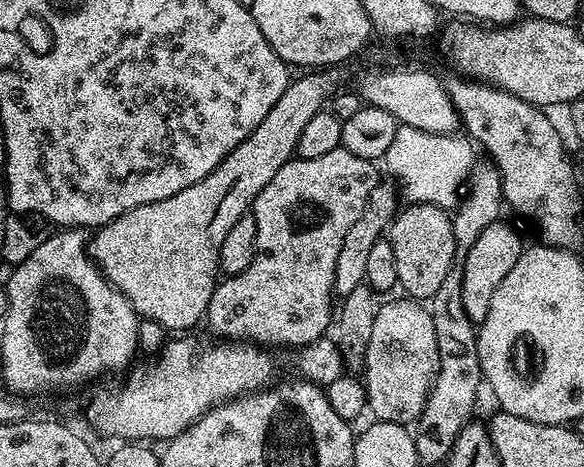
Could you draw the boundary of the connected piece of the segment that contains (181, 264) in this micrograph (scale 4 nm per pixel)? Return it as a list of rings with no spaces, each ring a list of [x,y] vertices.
[[[307,72],[304,74],[307,74],[304,78],[292,77],[288,81],[285,92],[281,92],[280,98],[277,99],[277,104],[273,104],[273,108],[269,108],[269,116],[265,116],[265,120],[261,120],[261,124],[257,124],[257,128],[251,135],[241,144],[237,144],[237,148],[233,152],[229,152],[229,156],[225,156],[225,160],[221,160],[221,164],[217,164],[217,168],[213,172],[209,172],[209,176],[197,180],[197,184],[189,184],[189,188],[181,188],[181,192],[177,192],[177,196],[169,196],[165,200],[157,200],[153,204],[141,204],[141,208],[133,208],[129,212],[117,216],[117,220],[100,226],[94,231],[95,238],[93,234],[89,242],[89,253],[92,260],[99,267],[99,273],[112,282],[131,302],[131,307],[135,309],[140,318],[157,320],[157,324],[161,324],[169,332],[187,332],[190,326],[195,326],[198,322],[202,323],[204,321],[209,308],[209,300],[213,296],[217,279],[221,274],[219,249],[229,232],[229,228],[233,228],[233,224],[237,224],[237,220],[241,220],[241,216],[254,207],[255,197],[259,195],[261,188],[265,188],[265,184],[269,184],[269,180],[273,180],[273,176],[277,176],[277,172],[281,172],[281,168],[286,162],[290,162],[292,158],[296,157],[297,140],[301,140],[301,132],[305,129],[305,124],[309,124],[309,120],[313,120],[313,116],[317,116],[317,112],[324,109],[328,105],[329,99],[336,93],[335,78],[331,75],[334,73]]]

